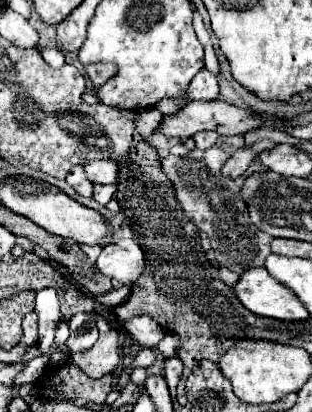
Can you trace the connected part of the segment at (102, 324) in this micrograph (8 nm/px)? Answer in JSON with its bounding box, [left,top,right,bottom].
[71,317,120,379]

